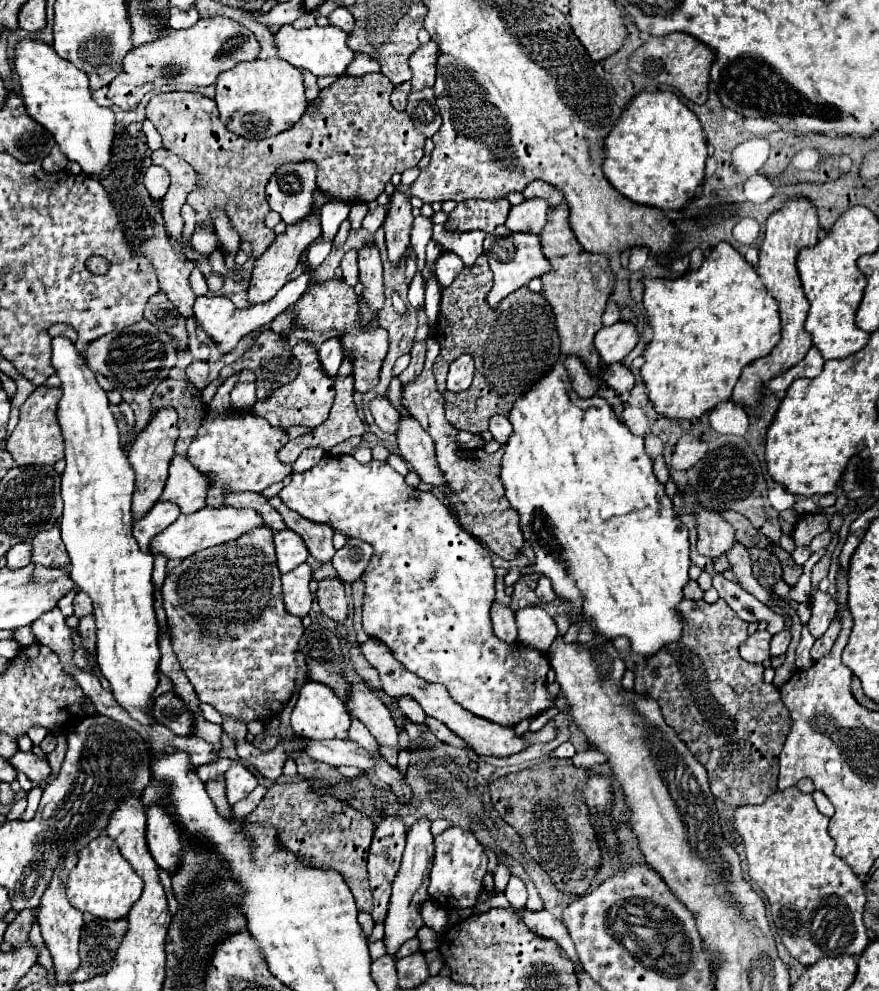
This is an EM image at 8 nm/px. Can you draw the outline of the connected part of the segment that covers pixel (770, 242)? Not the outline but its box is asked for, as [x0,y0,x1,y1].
[732,198,820,408]

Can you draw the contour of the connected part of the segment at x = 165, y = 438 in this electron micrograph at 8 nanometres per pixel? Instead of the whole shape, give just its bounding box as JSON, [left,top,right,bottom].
[128,408,178,518]

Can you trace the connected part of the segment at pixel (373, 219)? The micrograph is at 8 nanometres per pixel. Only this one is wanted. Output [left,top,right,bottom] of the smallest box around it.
[362,206,386,234]

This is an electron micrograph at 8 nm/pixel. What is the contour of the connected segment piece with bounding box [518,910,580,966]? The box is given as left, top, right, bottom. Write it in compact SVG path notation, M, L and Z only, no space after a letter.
M524 910L524 912L518 912L518 916L526 920L524 924L526 924L532 932L540 934L542 938L554 940L554 942L570 956L570 960L572 960L576 966L580 966L578 956L576 956L576 950L574 950L574 944L572 944L570 936L568 936L566 928L560 924L560 920L556 920L556 918L554 918L550 912L546 912L546 910L542 910L542 912Z

